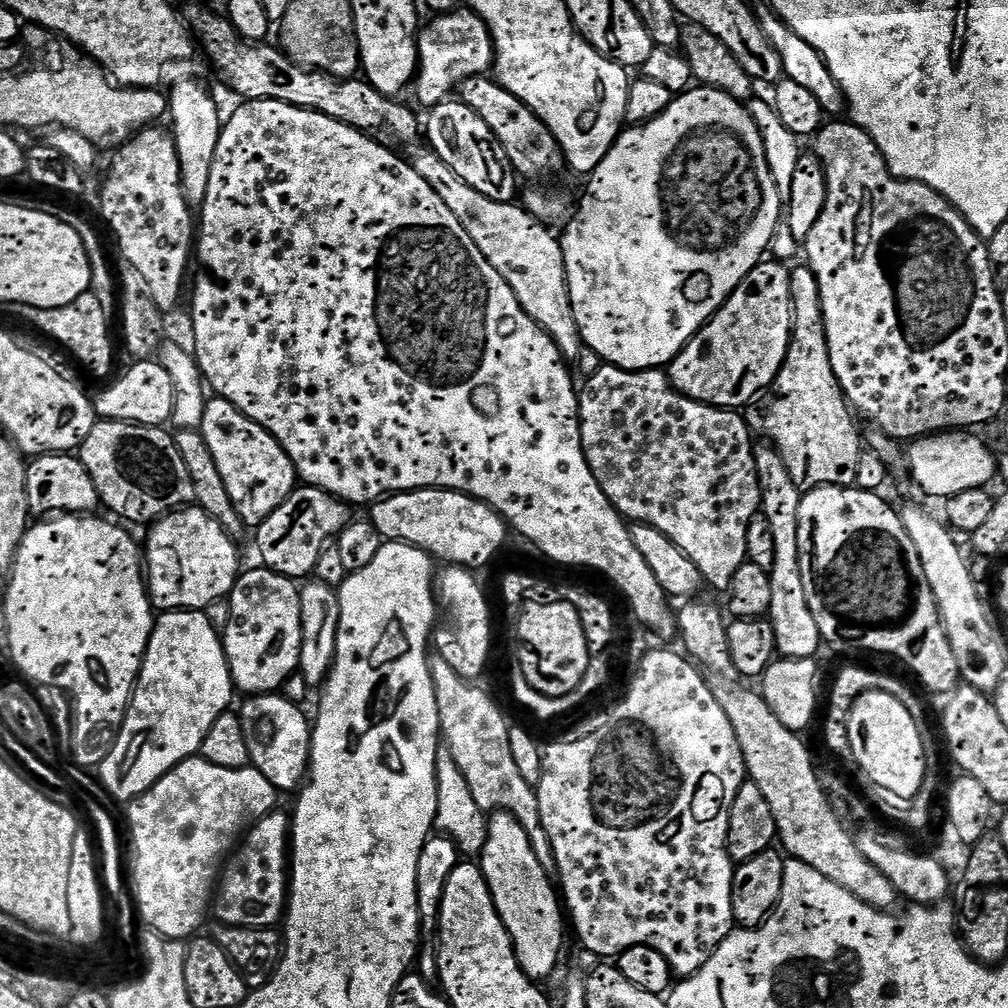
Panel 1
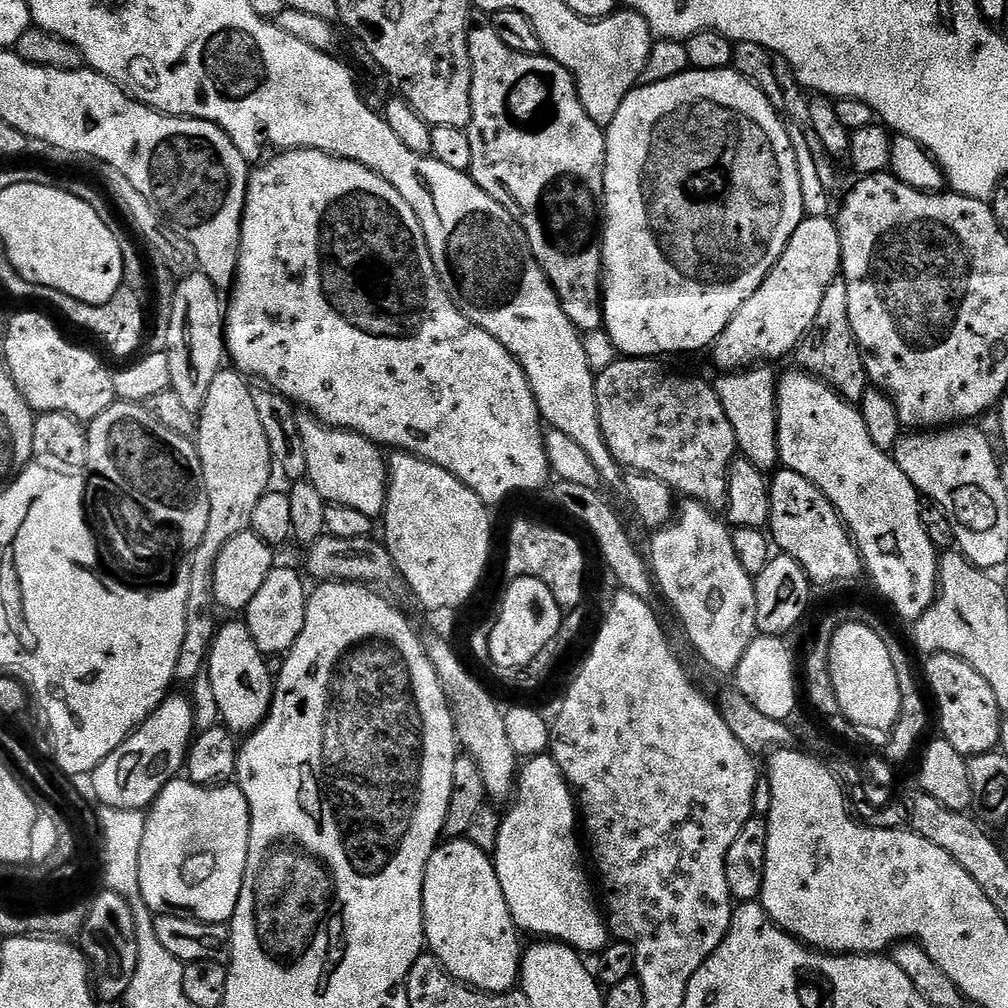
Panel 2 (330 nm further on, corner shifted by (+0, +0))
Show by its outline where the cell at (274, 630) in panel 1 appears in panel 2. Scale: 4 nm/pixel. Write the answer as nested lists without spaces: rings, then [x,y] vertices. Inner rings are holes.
[[[273,567],[266,582],[262,582],[258,594],[254,594],[247,606],[246,623],[250,638],[254,638],[254,646],[258,646],[258,650],[262,650],[265,657],[287,654],[298,642],[298,634],[302,634],[309,593],[306,588],[304,592],[305,577],[301,576],[292,568]]]

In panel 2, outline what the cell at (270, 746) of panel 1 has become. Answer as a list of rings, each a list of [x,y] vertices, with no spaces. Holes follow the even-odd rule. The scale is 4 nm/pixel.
[[[221,623],[216,630],[212,649],[208,652],[206,674],[218,698],[218,710],[223,727],[233,734],[251,734],[268,717],[272,709],[274,677],[262,650],[254,646],[247,623]]]

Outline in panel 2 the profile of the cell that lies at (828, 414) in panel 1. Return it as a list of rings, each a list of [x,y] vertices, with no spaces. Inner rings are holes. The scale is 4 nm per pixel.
[[[837,278],[826,286],[826,295],[818,309],[818,318],[814,318],[812,328],[804,336],[803,342],[794,353],[799,367],[809,376],[817,376],[825,384],[831,385],[839,396],[849,402],[859,402],[870,390],[870,381],[864,365],[864,353],[860,351],[850,326],[850,297],[846,282]]]

